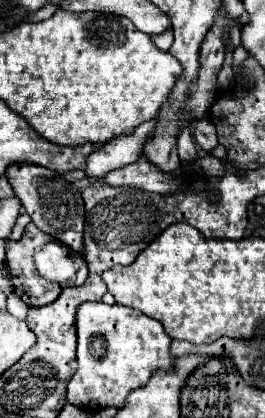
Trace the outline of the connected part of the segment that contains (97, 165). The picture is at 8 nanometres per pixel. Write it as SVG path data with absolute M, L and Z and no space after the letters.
M156 120L144 122L144 124L140 124L140 128L134 130L134 134L118 136L112 142L104 144L100 150L92 152L88 156L86 176L102 178L110 170L116 170L116 168L122 168L126 164L136 162L142 154L144 140L150 138L150 134L154 132L154 126L156 126Z

